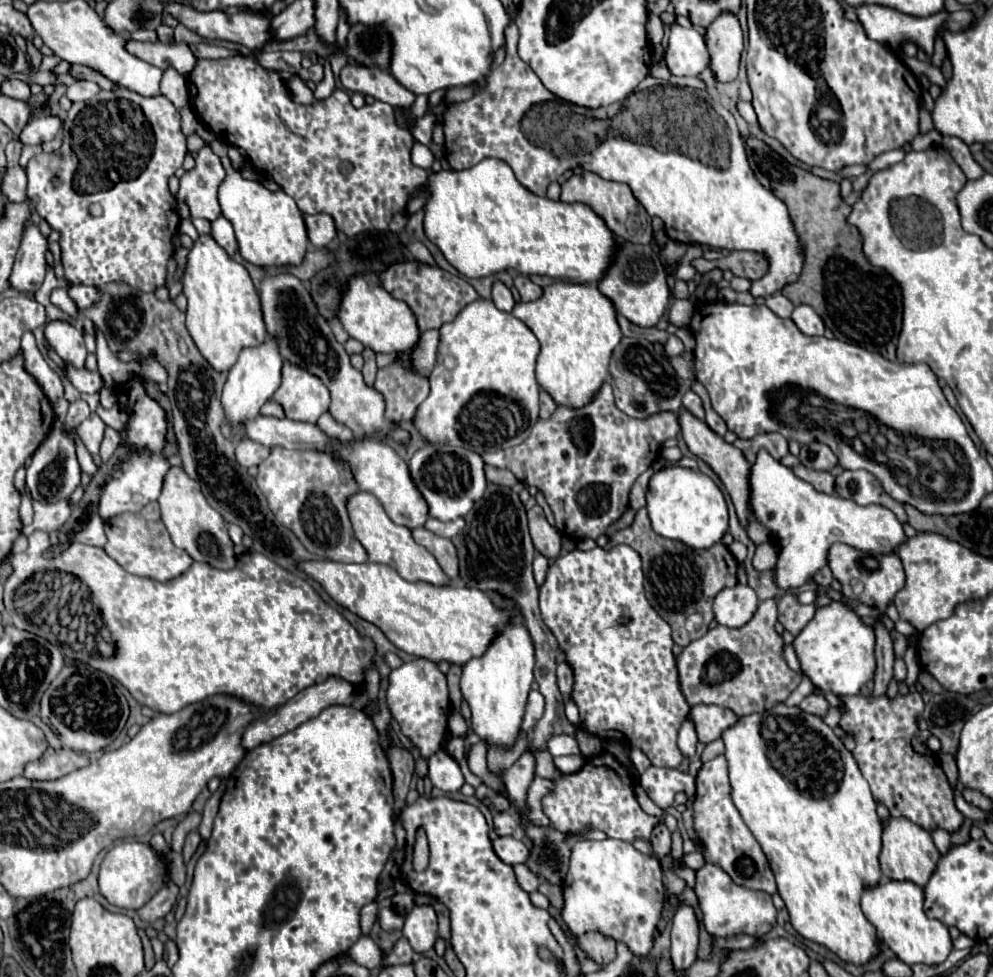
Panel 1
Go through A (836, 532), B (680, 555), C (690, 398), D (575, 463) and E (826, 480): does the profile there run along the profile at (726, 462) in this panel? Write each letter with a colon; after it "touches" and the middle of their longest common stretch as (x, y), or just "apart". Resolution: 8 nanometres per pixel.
A: touches (748, 492)
B: apart
C: touches (692, 414)
D: touches (679, 422)
E: apart

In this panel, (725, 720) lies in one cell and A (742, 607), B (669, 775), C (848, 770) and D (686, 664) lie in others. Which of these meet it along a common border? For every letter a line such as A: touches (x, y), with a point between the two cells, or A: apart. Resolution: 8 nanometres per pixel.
A: apart
B: apart
C: touches (730, 726)
D: touches (718, 705)

